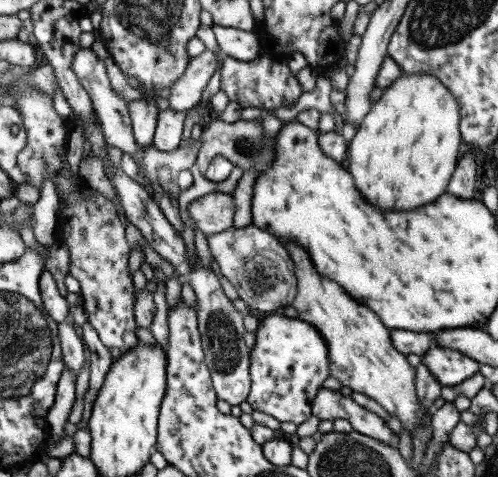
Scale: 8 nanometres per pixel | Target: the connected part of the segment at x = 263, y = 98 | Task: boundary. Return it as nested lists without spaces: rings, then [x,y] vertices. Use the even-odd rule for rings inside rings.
[[[261,56],[249,62],[241,62],[225,57],[219,70],[219,88],[228,100],[237,102],[241,107],[253,107],[263,111],[287,107],[294,104],[302,93],[296,78],[291,75],[283,59]]]

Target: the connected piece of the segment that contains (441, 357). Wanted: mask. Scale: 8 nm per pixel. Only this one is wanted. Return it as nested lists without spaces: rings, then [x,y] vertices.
[[[435,346],[422,354],[420,363],[442,387],[463,382],[480,367],[478,362],[456,350]]]

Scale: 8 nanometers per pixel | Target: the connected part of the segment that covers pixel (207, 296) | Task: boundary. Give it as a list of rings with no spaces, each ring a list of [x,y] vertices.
[[[194,228],[193,242],[198,264],[186,277],[194,292],[197,306],[197,328],[204,352],[204,363],[208,366],[216,400],[226,402],[230,407],[245,401],[250,389],[248,373],[249,349],[243,343],[243,316],[237,312],[231,301],[223,295],[217,277],[210,269],[213,260],[206,243],[206,235]]]

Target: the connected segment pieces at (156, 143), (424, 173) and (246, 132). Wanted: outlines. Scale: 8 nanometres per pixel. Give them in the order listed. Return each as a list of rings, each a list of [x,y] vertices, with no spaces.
[[[169,108],[158,111],[151,145],[157,150],[171,152],[181,142],[185,111],[174,111]]]
[[[401,74],[386,86],[347,142],[347,171],[365,202],[377,210],[403,212],[417,208],[417,204],[429,204],[445,193],[458,161],[459,145],[463,144],[458,129],[459,115],[453,95],[433,75]]]
[[[208,115],[203,122],[200,134],[201,144],[194,164],[201,175],[206,173],[209,161],[217,155],[224,156],[229,162],[247,172],[249,168],[255,169],[255,176],[259,176],[270,168],[272,160],[276,157],[276,140],[274,137],[265,137],[262,123],[256,120],[246,121],[238,119],[233,123],[225,123],[220,118]]]

